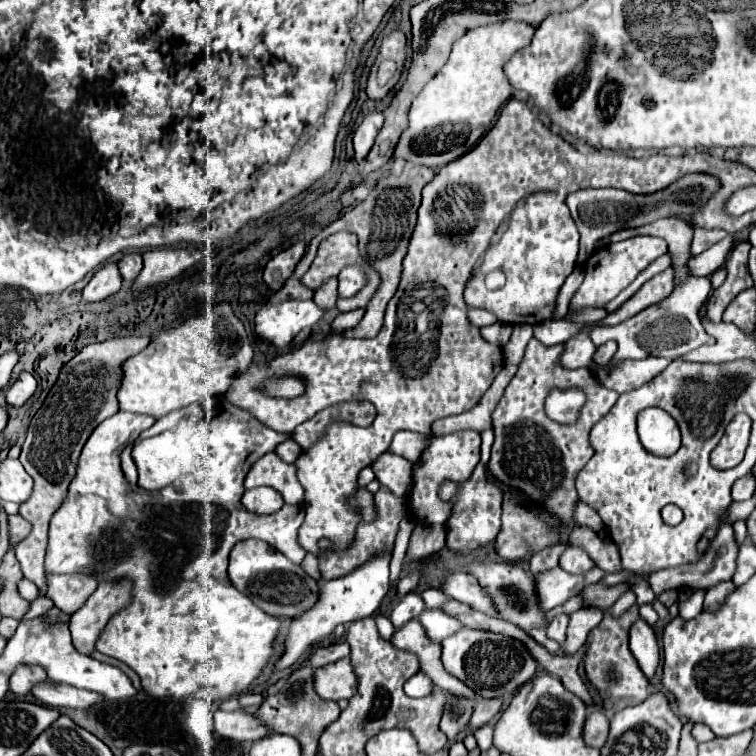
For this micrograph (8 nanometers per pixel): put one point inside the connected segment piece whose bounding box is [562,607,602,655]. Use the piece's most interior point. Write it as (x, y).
(582, 622)

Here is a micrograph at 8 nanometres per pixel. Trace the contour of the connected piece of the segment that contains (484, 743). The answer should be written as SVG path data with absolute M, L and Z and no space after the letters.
M486 723L484 727L480 727L480 729L474 733L480 751L486 751L486 749L492 747L492 731L494 731L494 725L492 725L492 723Z

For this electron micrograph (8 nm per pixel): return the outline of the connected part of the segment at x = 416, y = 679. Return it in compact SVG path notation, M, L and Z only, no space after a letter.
M420 671L420 673L416 673L414 677L410 677L410 679L406 681L404 692L409 697L421 698L428 696L432 687L434 687L434 685L432 685L432 681L430 681L430 679Z

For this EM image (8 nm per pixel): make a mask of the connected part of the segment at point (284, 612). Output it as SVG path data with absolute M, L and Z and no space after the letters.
M246 539L234 545L230 553L228 575L238 591L250 597L260 609L274 617L296 617L310 609L318 599L318 583L310 575L304 573L300 565L288 561L282 553L278 553L272 545L258 539Z

